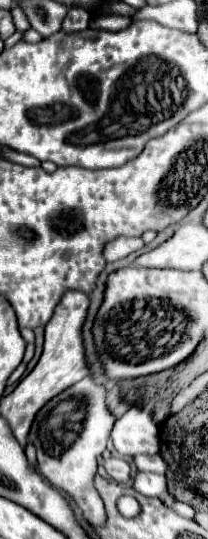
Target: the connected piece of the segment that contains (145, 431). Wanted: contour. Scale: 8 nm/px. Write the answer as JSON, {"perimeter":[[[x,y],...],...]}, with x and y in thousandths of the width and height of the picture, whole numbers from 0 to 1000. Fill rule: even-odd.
{"perimeter":[[[692,751],[625,755],[538,796],[538,822],[577,844],[750,844],[769,837],[760,788]]]}

